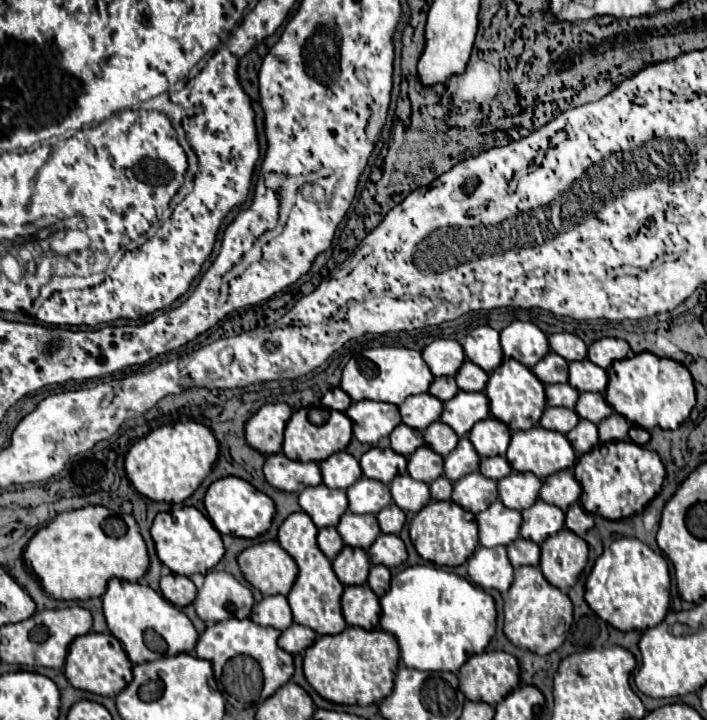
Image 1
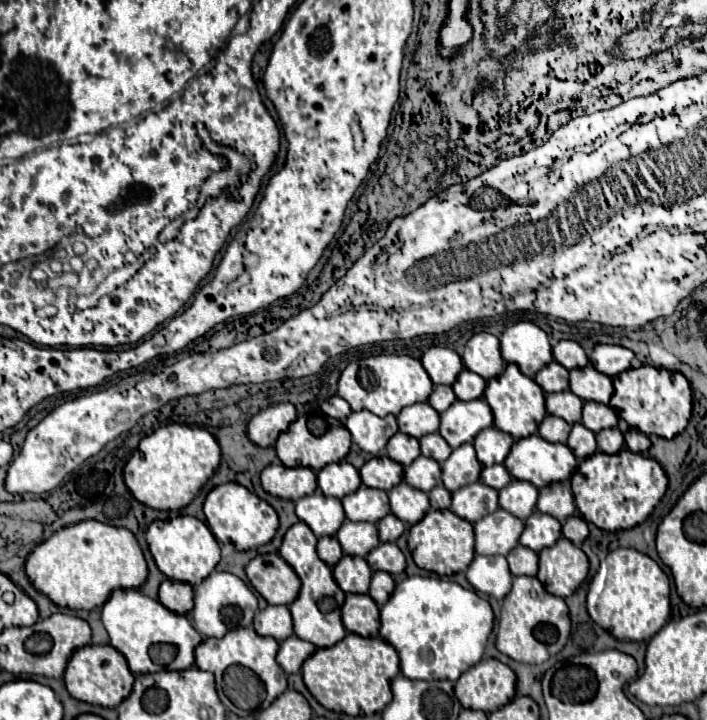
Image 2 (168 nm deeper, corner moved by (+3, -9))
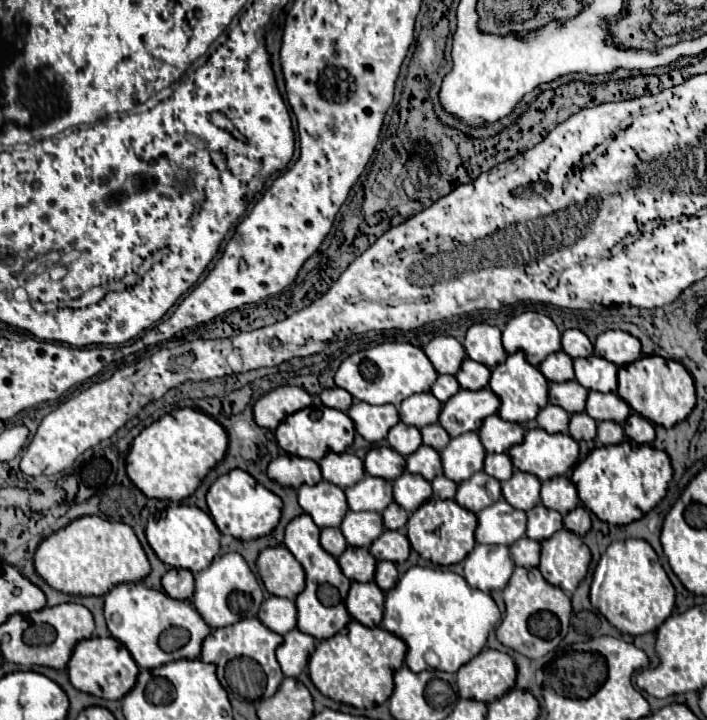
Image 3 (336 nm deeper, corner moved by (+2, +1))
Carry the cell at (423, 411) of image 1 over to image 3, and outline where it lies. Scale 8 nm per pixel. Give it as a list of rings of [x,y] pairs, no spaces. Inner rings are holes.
[[[431,392],[413,394],[413,396],[405,398],[405,402],[401,402],[401,406],[399,406],[401,422],[415,426],[415,428],[437,424],[439,412],[441,412],[441,402],[437,398],[433,398]]]

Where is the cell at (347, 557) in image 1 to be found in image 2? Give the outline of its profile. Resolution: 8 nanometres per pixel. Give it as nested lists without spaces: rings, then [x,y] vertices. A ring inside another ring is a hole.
[[[344,556],[336,566],[334,566],[334,576],[340,588],[348,594],[364,594],[368,592],[370,580],[372,580],[372,570],[368,568],[368,562],[360,556]]]

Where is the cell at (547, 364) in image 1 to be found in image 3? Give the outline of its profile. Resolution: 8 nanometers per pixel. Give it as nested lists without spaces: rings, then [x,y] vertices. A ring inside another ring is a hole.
[[[559,350],[557,354],[549,354],[549,358],[541,362],[539,370],[549,382],[573,380],[573,358],[569,358],[563,350]]]

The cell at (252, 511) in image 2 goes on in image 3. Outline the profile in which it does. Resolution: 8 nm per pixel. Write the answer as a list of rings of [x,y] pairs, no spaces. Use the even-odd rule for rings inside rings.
[[[231,470],[229,474],[219,476],[207,492],[209,514],[215,520],[221,534],[229,534],[239,540],[253,540],[273,532],[281,518],[281,500],[265,486],[261,486],[253,476],[243,470]]]

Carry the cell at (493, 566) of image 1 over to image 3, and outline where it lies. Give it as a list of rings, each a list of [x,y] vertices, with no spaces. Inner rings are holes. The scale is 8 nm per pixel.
[[[477,544],[463,562],[465,580],[483,592],[503,590],[513,574],[507,546]]]

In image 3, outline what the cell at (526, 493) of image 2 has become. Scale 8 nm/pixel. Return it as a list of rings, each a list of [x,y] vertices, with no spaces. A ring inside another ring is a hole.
[[[515,470],[509,480],[501,484],[503,498],[523,512],[529,512],[539,502],[539,478],[533,478],[533,474],[521,474],[521,470]]]

